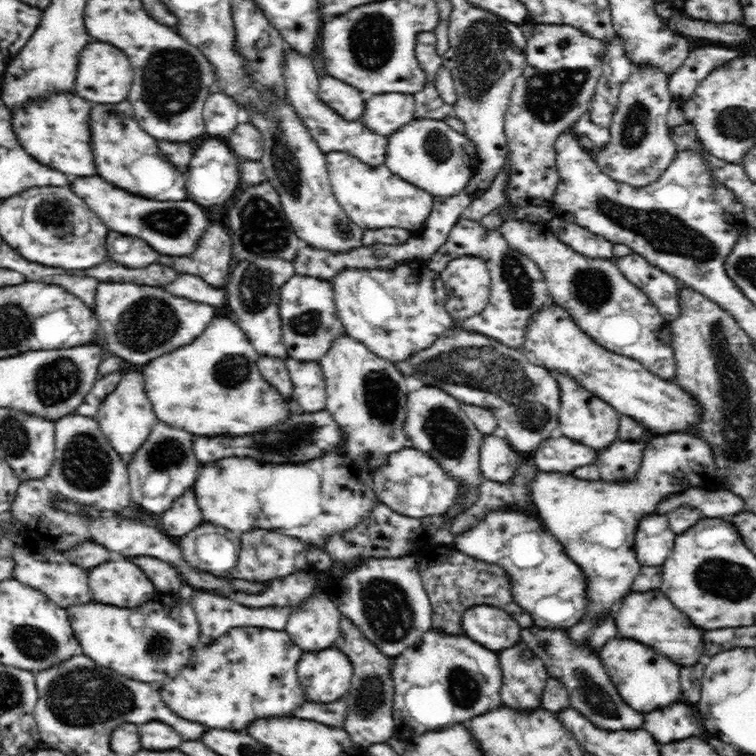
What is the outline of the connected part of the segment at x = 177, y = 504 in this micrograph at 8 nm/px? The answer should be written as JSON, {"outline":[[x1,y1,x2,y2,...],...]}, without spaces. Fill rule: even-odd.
{"outline":[[188,489,172,503,166,514,162,514,162,528,166,534,184,536,202,524,202,513,194,496,193,489]]}

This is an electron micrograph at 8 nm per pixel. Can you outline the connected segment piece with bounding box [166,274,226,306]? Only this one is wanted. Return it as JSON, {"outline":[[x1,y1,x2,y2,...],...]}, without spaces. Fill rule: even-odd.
{"outline":[[180,274,176,282,166,286,166,290,176,296,188,298,192,302,202,302,210,306,220,306,226,300,224,290,210,288,206,282,200,282,200,278,188,278,188,274]]}

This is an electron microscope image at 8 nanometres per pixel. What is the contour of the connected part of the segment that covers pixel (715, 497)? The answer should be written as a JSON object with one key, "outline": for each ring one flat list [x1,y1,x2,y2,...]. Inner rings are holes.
{"outline":[[688,488,678,494,670,494,656,506,658,514,666,515,676,508,696,507,706,518,729,519,734,514,746,511,746,503,742,497,734,494,728,488,722,490,702,490]]}

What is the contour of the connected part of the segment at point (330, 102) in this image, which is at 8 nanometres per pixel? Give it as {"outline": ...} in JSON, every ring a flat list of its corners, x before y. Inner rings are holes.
{"outline":[[330,75,320,78,320,100,348,121,360,120,366,110,364,92]]}

